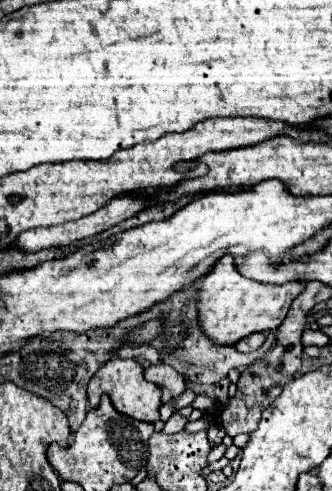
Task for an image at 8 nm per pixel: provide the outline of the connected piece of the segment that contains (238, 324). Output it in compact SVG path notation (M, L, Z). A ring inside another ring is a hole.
M230 255L220 259L212 273L198 281L198 323L214 345L236 345L242 337L256 331L278 329L286 319L292 301L304 291L304 283L292 281L286 285L264 285L240 277Z

